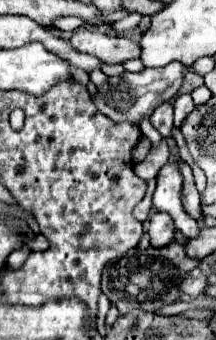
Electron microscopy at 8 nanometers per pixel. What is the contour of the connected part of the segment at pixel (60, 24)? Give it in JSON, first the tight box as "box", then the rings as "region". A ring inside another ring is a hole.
{"box":[52,18,86,30],"region":[[[58,18],[52,26],[58,30],[76,30],[80,26],[84,26],[86,22],[82,18]]]}

